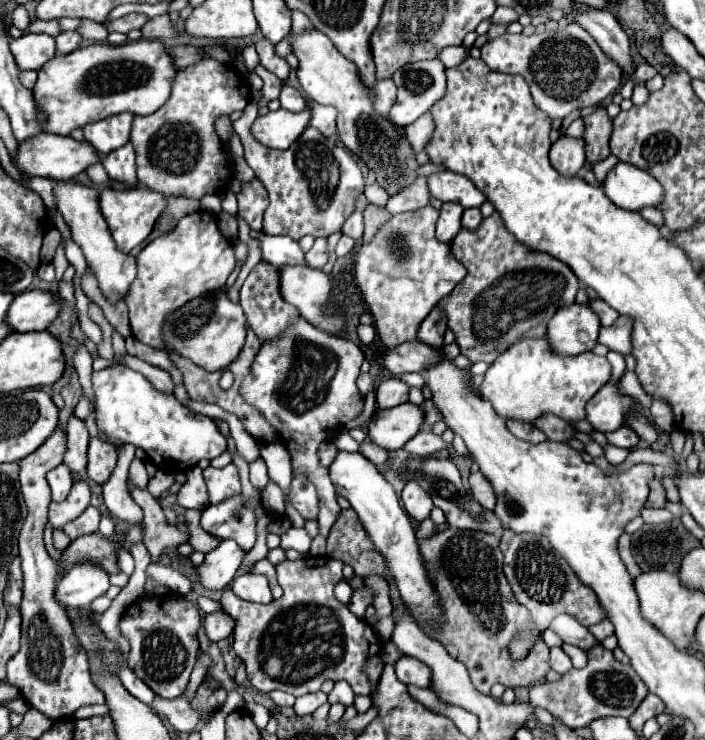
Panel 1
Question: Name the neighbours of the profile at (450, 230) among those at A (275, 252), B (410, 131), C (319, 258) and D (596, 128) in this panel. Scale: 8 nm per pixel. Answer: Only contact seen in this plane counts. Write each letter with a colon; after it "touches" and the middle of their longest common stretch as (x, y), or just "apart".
A: apart
B: apart
C: apart
D: apart

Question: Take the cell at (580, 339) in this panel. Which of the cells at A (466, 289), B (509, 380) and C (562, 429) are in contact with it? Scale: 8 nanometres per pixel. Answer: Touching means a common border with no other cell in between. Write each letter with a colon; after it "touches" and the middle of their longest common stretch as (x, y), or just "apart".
A: touches (555, 313)
B: touches (562, 354)
C: apart

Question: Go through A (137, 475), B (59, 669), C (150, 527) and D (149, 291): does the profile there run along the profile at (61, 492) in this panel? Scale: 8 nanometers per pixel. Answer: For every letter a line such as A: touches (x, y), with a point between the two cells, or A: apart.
A: apart
B: touches (48, 482)
C: apart
D: apart

